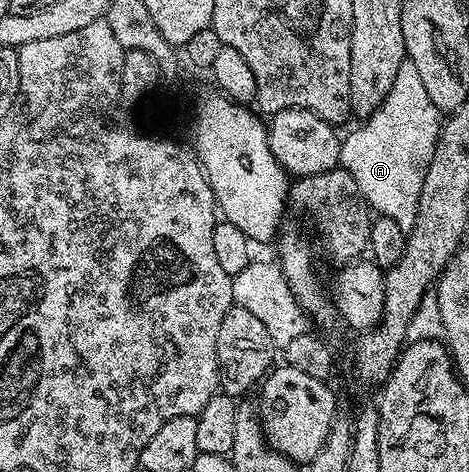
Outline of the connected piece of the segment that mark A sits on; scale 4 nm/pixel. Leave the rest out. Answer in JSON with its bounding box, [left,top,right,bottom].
[339,60,441,234]

